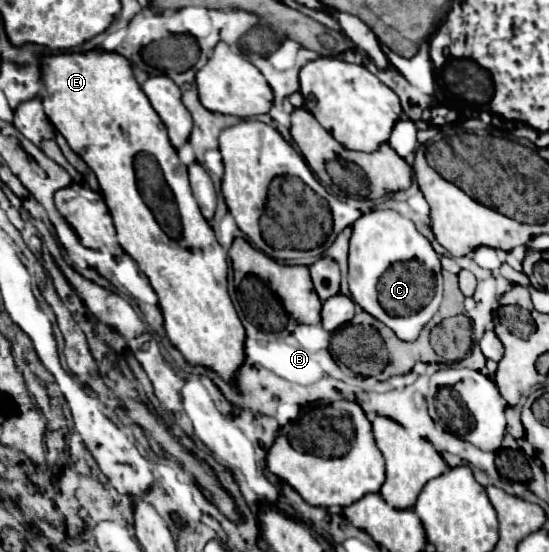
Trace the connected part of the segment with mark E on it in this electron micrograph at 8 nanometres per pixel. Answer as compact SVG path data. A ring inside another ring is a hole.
M96 50L86 54L54 54L46 56L42 62L42 82L46 86L42 98L44 112L54 128L68 140L70 148L78 152L96 174L102 196L114 218L118 242L124 252L136 260L158 294L158 306L164 314L170 344L182 352L188 364L204 366L216 372L224 382L234 384L246 358L246 330L228 294L226 252L216 244L212 228L202 218L188 184L186 166L170 144L166 126L162 126L154 108L146 102L146 94L142 94L130 62L120 54ZM138 152L148 152L160 162L164 180L172 188L182 216L184 232L180 240L172 240L162 232L138 192L134 178L134 156Z

